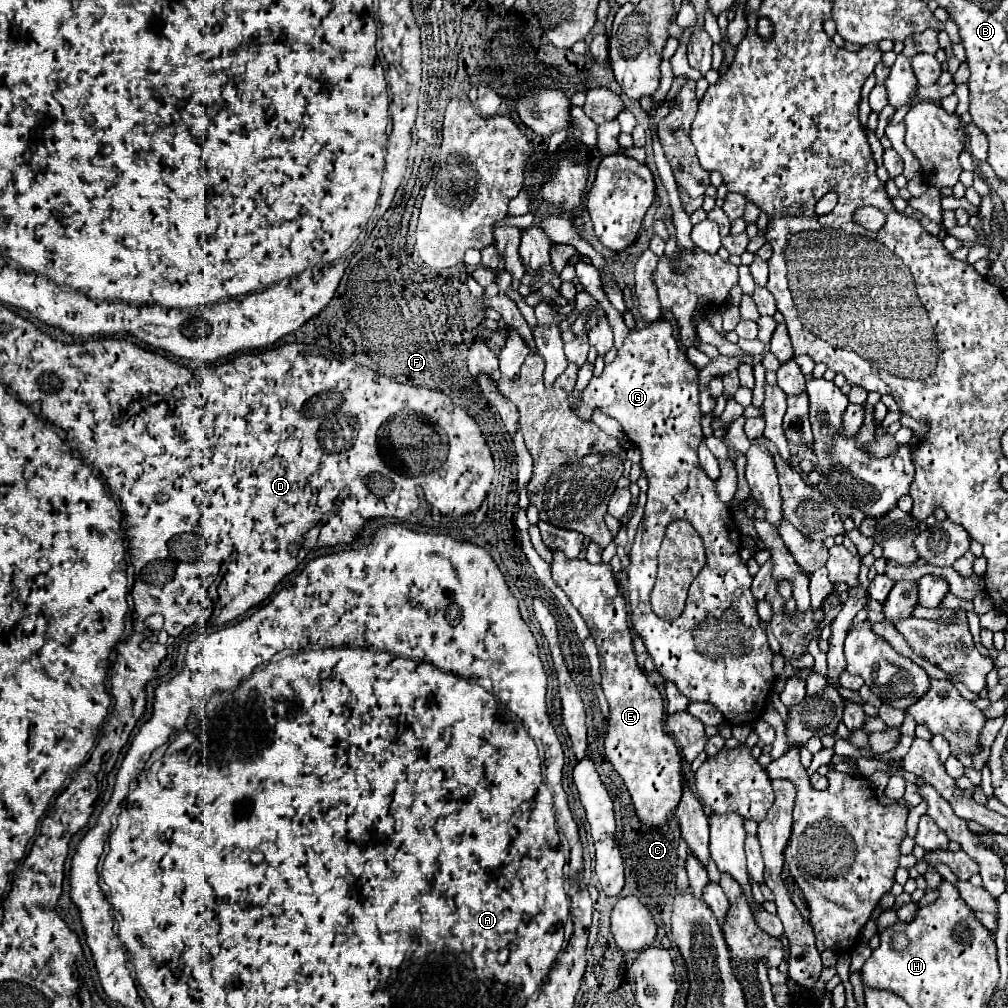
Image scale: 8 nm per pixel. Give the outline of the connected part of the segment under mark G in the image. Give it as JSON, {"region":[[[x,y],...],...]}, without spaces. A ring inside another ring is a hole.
{"region":[[[656,320],[648,324],[642,330],[632,330],[622,348],[618,350],[618,356],[612,364],[608,364],[600,378],[592,378],[586,390],[582,392],[582,402],[576,408],[576,414],[580,418],[590,420],[592,410],[600,408],[608,416],[616,418],[624,430],[624,434],[632,440],[634,446],[638,446],[642,454],[642,468],[648,478],[648,502],[644,510],[644,518],[638,526],[632,550],[630,550],[630,568],[628,568],[628,600],[630,600],[630,618],[634,630],[642,636],[648,654],[652,656],[656,670],[662,678],[674,682],[678,690],[688,700],[698,702],[710,702],[714,704],[724,718],[730,724],[744,724],[754,722],[760,718],[764,700],[774,684],[774,672],[772,672],[772,650],[766,640],[766,632],[758,624],[756,614],[756,600],[750,594],[750,582],[752,576],[746,570],[746,564],[742,562],[738,550],[740,550],[740,532],[734,526],[730,512],[724,502],[716,496],[714,480],[706,476],[706,472],[700,468],[696,450],[698,444],[704,440],[702,428],[700,428],[700,406],[698,406],[698,370],[694,364],[686,360],[686,354],[678,348],[674,336],[672,336],[672,324],[668,320]],[[674,518],[686,518],[692,522],[696,532],[704,540],[706,548],[706,566],[700,570],[698,578],[690,584],[688,602],[678,620],[662,620],[654,614],[650,606],[650,592],[654,588],[654,554],[660,548],[662,534]],[[712,618],[718,620],[720,626],[712,626]]]}

